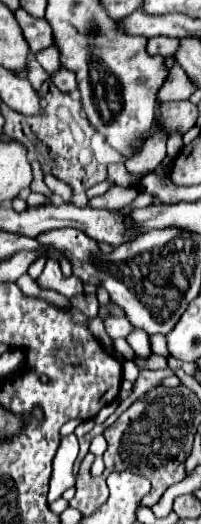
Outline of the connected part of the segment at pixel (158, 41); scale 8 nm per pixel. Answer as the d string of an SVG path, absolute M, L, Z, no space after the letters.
M154 36L148 40L148 54L160 54L160 56L174 56L180 46L180 38L170 36Z

